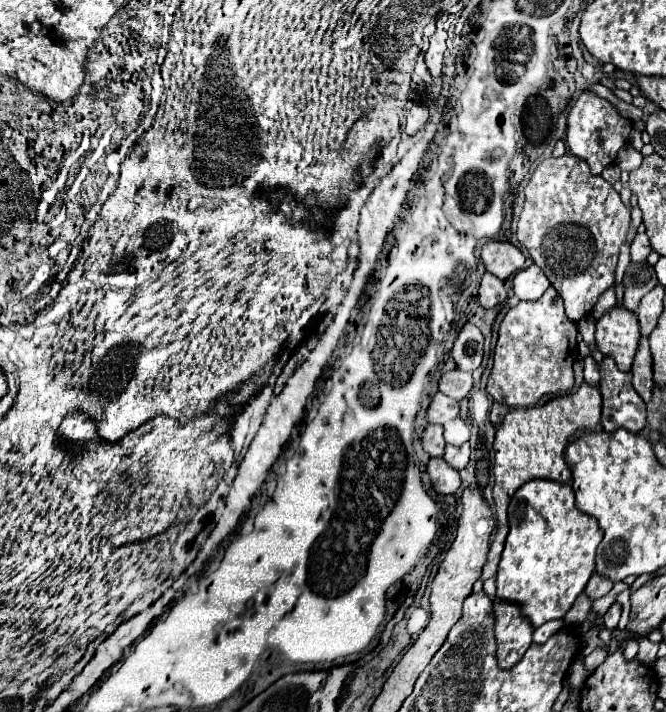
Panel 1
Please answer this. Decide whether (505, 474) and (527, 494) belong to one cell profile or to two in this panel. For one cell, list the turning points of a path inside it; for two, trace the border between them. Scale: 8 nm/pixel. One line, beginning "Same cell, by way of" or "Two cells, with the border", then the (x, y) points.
Two cells, with the border (497, 568), (502, 551), (504, 550), (506, 537), (509, 533), (507, 510), (514, 493), (524, 483), (532, 479), (549, 479), (558, 483), (571, 484)

